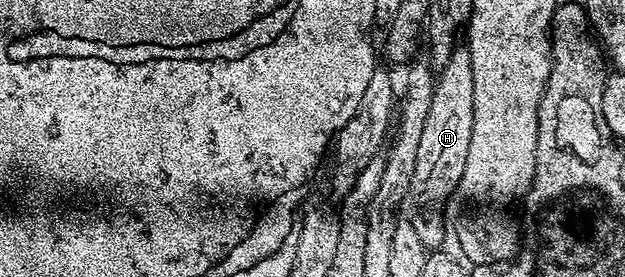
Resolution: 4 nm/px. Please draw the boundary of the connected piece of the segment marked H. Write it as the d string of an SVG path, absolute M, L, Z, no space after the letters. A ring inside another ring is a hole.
M457 46L450 54L450 62L439 69L434 94L430 102L430 114L422 129L418 145L418 159L414 166L414 178L410 178L410 190L402 205L403 219L414 226L422 246L430 250L441 247L444 240L444 207L456 194L462 170L466 170L466 154L470 154L470 138L474 130L474 70L467 46Z

